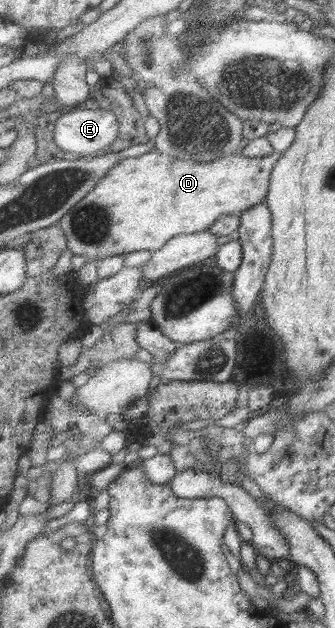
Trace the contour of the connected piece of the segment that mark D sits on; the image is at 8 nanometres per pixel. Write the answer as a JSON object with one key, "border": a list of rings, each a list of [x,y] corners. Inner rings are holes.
{"border":[[[150,150],[137,157],[122,160],[106,178],[98,182],[96,188],[82,198],[70,213],[59,223],[65,230],[68,249],[86,260],[101,260],[108,256],[125,255],[139,250],[157,251],[166,242],[179,234],[206,232],[218,219],[226,215],[242,215],[246,210],[266,202],[270,192],[274,166],[282,158],[282,153],[274,151],[264,157],[250,157],[242,152],[200,163],[194,159],[175,158],[158,150]]]}

